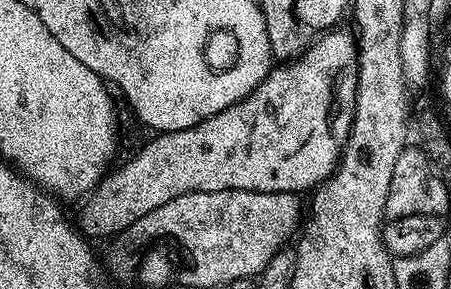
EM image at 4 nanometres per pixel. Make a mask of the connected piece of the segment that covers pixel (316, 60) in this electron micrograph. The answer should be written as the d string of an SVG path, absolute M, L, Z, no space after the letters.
M343 29L328 30L326 34L316 38L311 43L310 50L302 55L294 64L279 64L268 70L265 80L261 80L259 87L249 97L239 101L236 106L225 108L221 113L214 114L212 118L206 118L201 124L197 124L193 128L168 130L151 136L147 144L137 151L128 162L123 163L119 167L116 165L114 169L104 173L103 177L100 178L98 186L91 191L89 197L86 199L86 202L88 201L87 207L79 214L79 222L77 221L78 229L88 239L107 238L106 240L111 240L114 239L115 235L120 234L122 230L129 228L129 224L134 224L136 220L141 220L141 216L146 216L148 212L153 212L153 208L161 208L161 204L169 204L169 200L177 200L177 196L185 196L189 192L248 190L249 192L261 192L262 194L295 194L296 192L300 192L299 190L311 192L314 191L315 187L323 185L334 174L335 169L339 167L339 157L343 154L343 145L347 142L347 137L351 131L351 121L355 115L357 38L350 29L348 29L349 31Z

